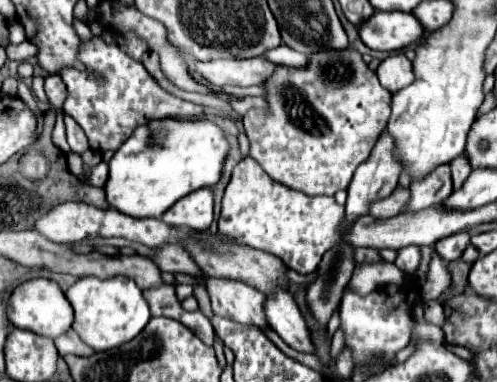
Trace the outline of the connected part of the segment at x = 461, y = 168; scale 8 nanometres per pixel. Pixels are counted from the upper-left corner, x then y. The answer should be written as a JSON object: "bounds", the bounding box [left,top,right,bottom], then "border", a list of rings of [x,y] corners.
{"bounds":[450,155,472,189],"border":[[[464,155],[456,157],[450,161],[450,171],[452,171],[452,183],[454,183],[454,189],[460,189],[460,185],[464,183],[464,179],[470,175],[472,167],[468,163],[468,159]]]}

